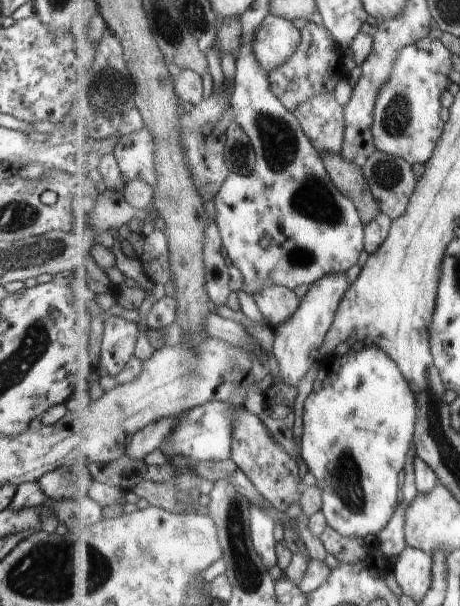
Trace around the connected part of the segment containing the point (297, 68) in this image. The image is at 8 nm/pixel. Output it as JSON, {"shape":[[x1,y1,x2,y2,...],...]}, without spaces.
{"shape":[[311,22,302,32,304,40,300,49,283,67,270,75,273,89,292,110,296,110,302,103,316,98,319,94,333,94,339,82,349,74,343,64,343,47,327,26]]}

